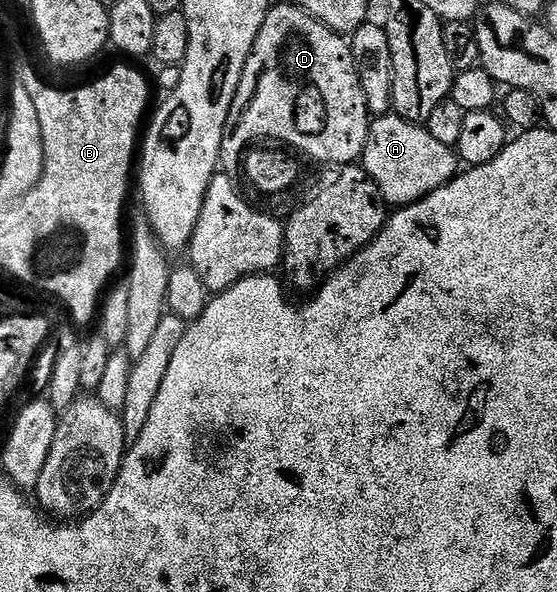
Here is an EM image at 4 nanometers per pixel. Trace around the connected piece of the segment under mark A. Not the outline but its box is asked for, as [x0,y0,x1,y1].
[362,114,457,206]

